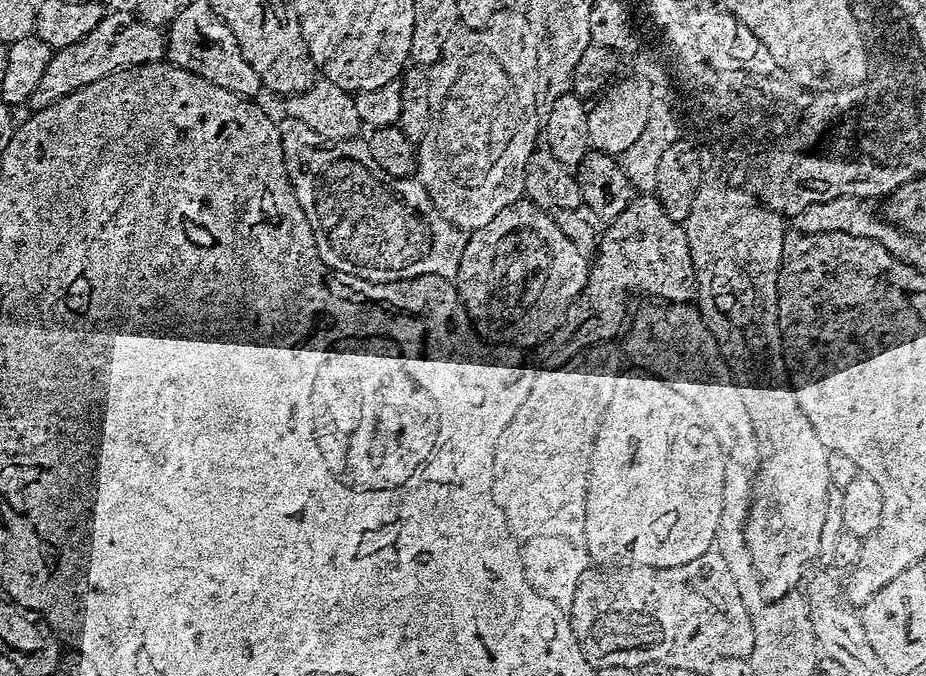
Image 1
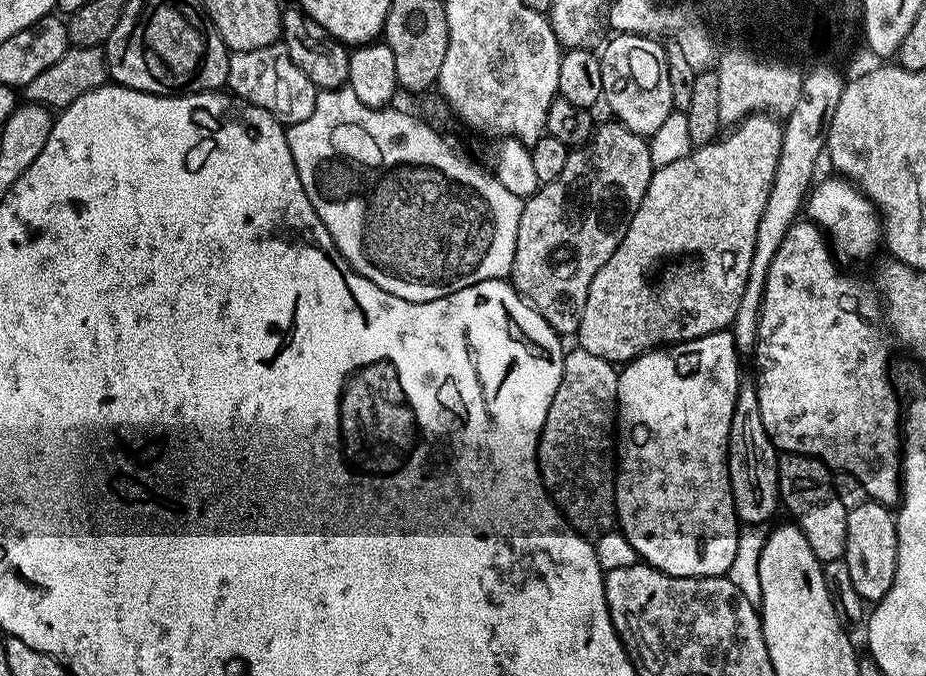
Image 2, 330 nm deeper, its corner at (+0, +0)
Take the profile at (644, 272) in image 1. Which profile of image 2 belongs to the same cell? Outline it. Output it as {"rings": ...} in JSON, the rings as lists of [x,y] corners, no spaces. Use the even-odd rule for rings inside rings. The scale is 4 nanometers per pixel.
{"rings":[[[758,112],[744,117],[739,124],[725,131],[715,142],[693,147],[692,151],[686,154],[686,158],[678,158],[678,162],[670,162],[670,166],[662,166],[653,171],[650,186],[646,186],[646,194],[618,250],[610,254],[610,262],[606,262],[606,266],[602,266],[598,274],[594,274],[594,282],[590,282],[590,294],[586,294],[586,310],[582,310],[582,322],[578,333],[579,347],[590,350],[590,354],[598,354],[598,358],[603,360],[627,362],[661,346],[680,344],[684,340],[697,340],[706,334],[731,329],[738,314],[738,304],[742,302],[742,292],[746,290],[746,278],[750,278],[750,258],[754,258],[758,222],[762,222],[762,210],[766,210],[766,198],[770,198],[770,186],[774,186],[774,170],[778,170],[778,154],[782,154],[783,133],[784,125],[775,115]]]}

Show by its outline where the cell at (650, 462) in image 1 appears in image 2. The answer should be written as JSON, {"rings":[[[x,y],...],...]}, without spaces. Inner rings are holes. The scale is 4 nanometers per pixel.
{"rings":[[[725,330],[706,334],[697,340],[684,340],[680,344],[661,346],[653,351],[629,360],[618,372],[618,398],[616,399],[616,435],[618,441],[618,471],[616,474],[616,519],[619,531],[634,546],[637,557],[643,563],[671,576],[723,576],[734,562],[738,550],[738,538],[742,528],[736,519],[732,487],[728,477],[728,439],[730,422],[734,418],[736,396],[740,393],[741,353],[736,351],[736,343],[731,331]]]}

